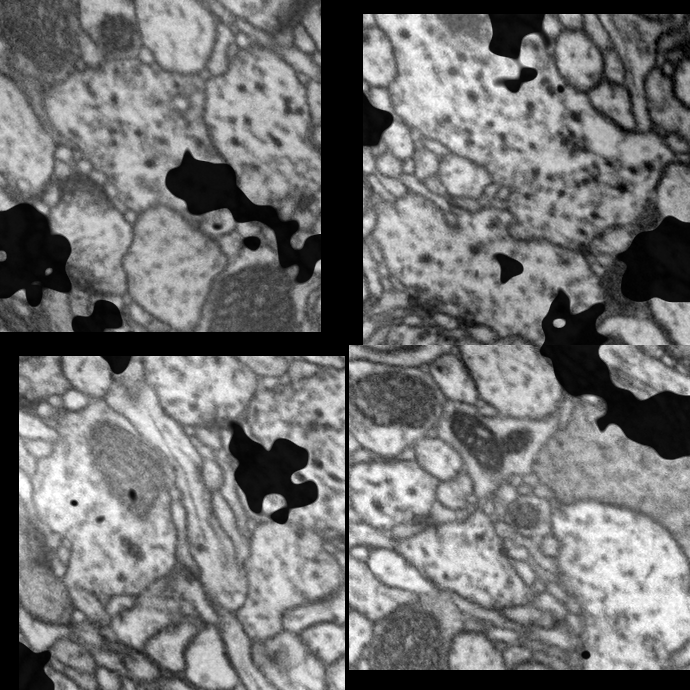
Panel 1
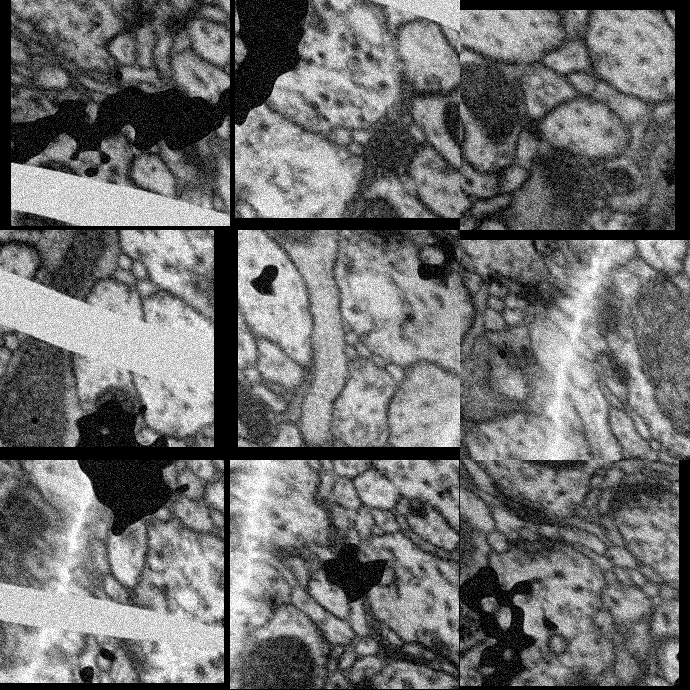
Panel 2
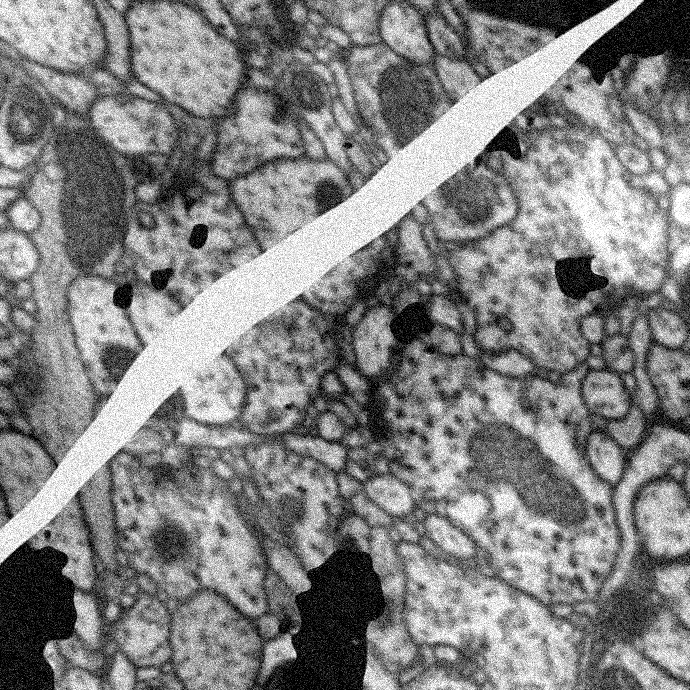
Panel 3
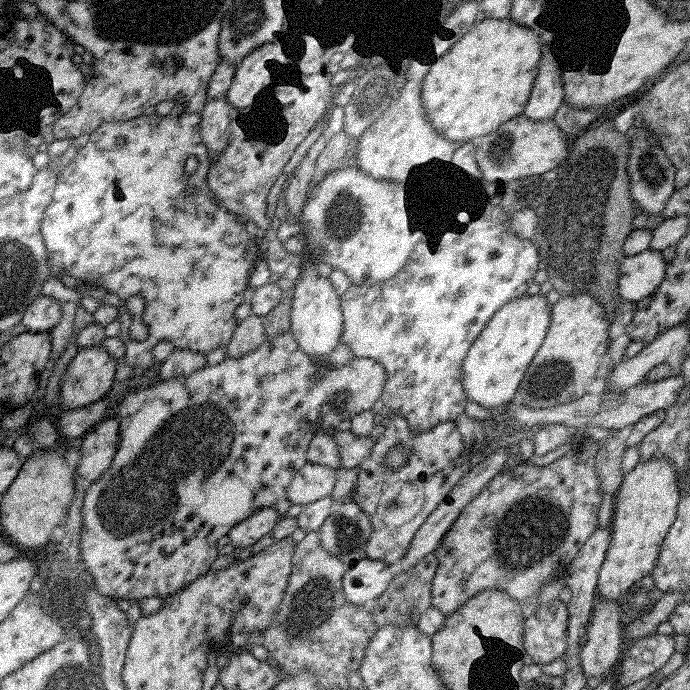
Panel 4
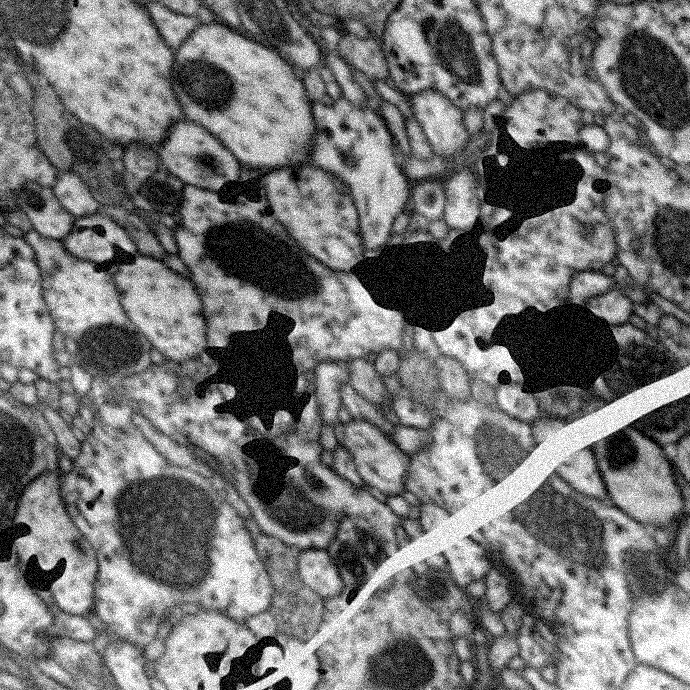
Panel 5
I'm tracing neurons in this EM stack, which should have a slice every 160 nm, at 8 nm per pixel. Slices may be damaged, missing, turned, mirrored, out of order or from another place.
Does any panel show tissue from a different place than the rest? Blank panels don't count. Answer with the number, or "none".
none

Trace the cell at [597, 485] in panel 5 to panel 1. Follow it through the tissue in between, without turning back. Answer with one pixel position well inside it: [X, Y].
[610, 99]

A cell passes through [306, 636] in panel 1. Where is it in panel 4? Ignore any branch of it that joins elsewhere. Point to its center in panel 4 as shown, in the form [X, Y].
[44, 313]

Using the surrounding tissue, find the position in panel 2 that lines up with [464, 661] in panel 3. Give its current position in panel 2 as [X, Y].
[449, 659]

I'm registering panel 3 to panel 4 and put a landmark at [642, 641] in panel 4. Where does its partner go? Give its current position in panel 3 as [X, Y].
[53, 647]

